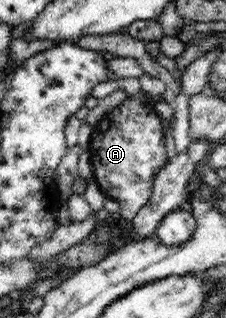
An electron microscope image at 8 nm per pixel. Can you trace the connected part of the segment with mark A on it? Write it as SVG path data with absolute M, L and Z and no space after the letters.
M122 97L118 107L103 115L103 118L92 125L92 133L88 144L89 162L93 169L93 177L99 188L105 193L107 198L115 200L120 206L118 218L124 221L131 221L135 218L138 210L141 210L149 202L152 195L153 176L163 167L167 157L165 149L165 137L163 120L154 109L142 103L137 97Z

